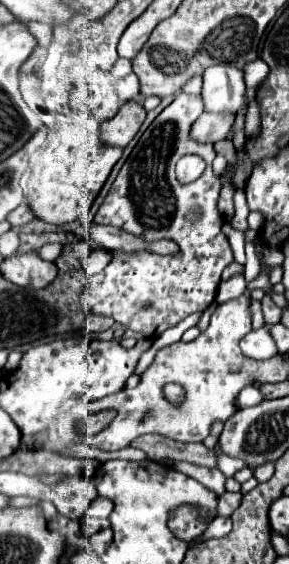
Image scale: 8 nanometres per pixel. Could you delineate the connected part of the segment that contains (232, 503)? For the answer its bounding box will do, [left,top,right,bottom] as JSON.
[213,492,241,517]

